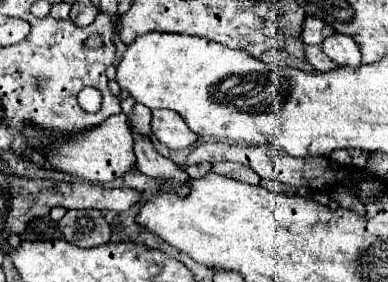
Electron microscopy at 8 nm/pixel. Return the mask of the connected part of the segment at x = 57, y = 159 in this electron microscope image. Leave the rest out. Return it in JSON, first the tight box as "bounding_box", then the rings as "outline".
{"bounding_box":[47,112,135,182],"outline":[[[123,112],[111,116],[105,124],[87,130],[87,134],[71,136],[67,140],[57,140],[47,148],[47,160],[67,174],[79,176],[91,182],[109,182],[115,180],[135,168],[135,152],[133,152],[133,136],[127,126],[127,116]]]}

